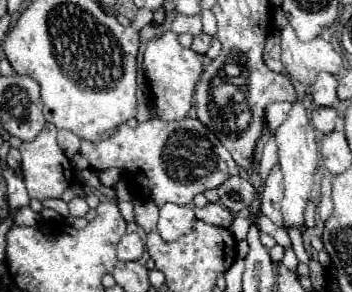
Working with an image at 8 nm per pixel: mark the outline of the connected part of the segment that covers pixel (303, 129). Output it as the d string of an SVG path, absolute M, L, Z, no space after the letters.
M301 101L293 103L293 109L287 117L287 121L277 129L275 133L277 145L279 145L279 165L283 169L285 177L285 197L281 201L281 213L283 213L283 227L299 227L303 229L303 211L313 187L313 177L319 161L317 153L317 131L311 127L311 121L303 109Z

